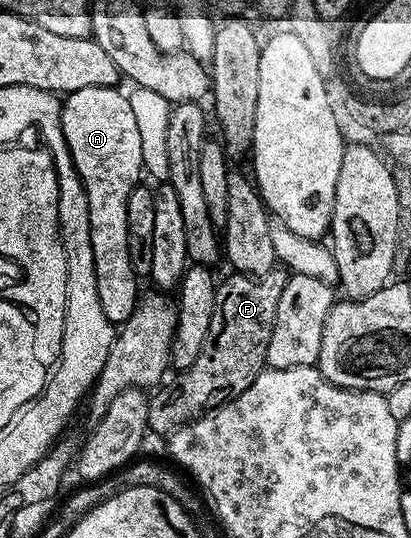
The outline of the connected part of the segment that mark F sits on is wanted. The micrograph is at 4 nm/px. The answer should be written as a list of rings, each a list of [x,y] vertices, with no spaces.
[[[273,268],[259,276],[235,272],[229,275],[225,282],[221,281],[217,285],[214,312],[210,316],[210,332],[206,332],[206,344],[198,360],[194,360],[190,368],[179,371],[173,382],[165,381],[155,391],[157,394],[153,393],[148,399],[147,429],[151,433],[153,430],[156,434],[167,436],[180,426],[199,418],[201,414],[207,414],[210,410],[217,410],[219,406],[232,402],[239,394],[246,392],[246,388],[250,388],[250,384],[254,384],[254,380],[266,368],[266,348],[270,344],[274,312],[278,312],[278,296],[282,296],[282,288],[288,283],[289,275],[280,268]]]

